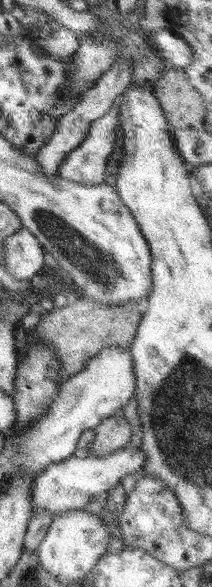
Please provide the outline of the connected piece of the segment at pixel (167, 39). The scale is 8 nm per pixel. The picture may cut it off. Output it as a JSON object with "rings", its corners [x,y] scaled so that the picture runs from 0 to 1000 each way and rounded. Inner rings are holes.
{"rings":[[[778,48],[741,55],[712,65],[717,75],[736,80],[755,97],[807,116],[868,118],[901,109],[901,83],[873,70],[840,66],[802,51]]]}

